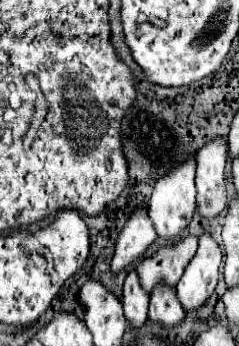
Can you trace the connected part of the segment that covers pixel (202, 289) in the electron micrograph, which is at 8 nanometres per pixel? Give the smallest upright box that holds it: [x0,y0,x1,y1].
[176,232,222,310]

